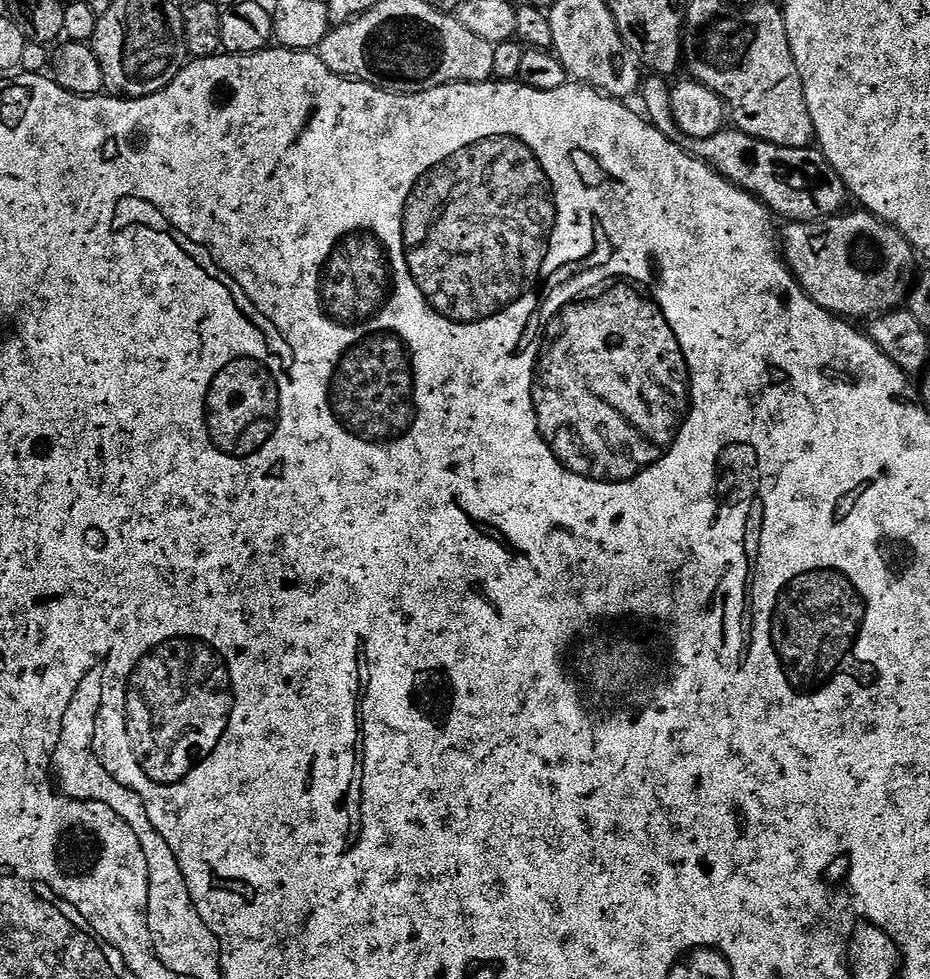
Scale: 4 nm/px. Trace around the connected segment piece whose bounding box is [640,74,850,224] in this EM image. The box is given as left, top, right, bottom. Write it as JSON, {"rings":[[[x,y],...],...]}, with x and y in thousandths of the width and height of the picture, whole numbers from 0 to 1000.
{"rings":[[[701,76],[689,85],[688,99],[690,98],[695,110],[692,114],[698,126],[701,126],[717,144],[729,148],[735,156],[742,157],[748,163],[754,163],[756,168],[769,174],[773,180],[777,180],[787,188],[792,188],[800,196],[805,196],[808,200],[812,200],[827,218],[833,219],[835,222],[838,222],[837,220],[844,221],[844,226],[847,227],[871,229],[898,222],[900,220],[898,217],[905,216],[908,207],[914,204],[914,197],[912,191],[908,189],[908,184],[886,162],[886,156],[882,154],[881,150],[842,151],[835,147],[811,141],[806,137],[797,135],[790,129],[780,130],[772,137],[763,137],[763,141],[758,143],[739,139],[725,121],[723,93],[719,86],[717,87],[715,84],[717,83],[713,79]]]}

